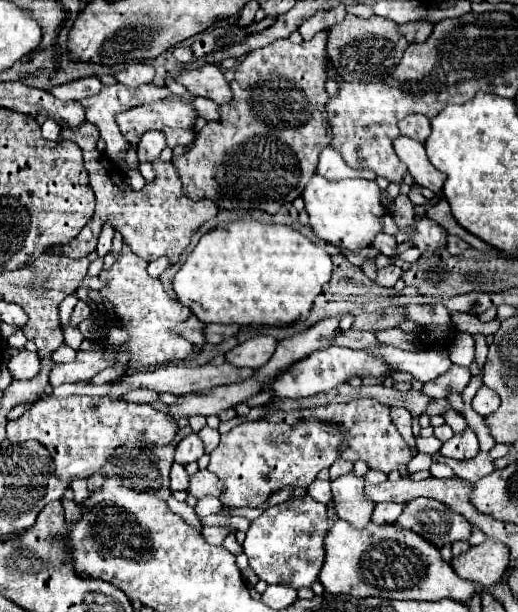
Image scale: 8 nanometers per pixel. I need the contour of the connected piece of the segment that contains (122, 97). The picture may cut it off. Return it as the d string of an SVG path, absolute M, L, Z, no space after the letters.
M114 84L114 86L104 86L102 88L102 94L96 94L94 98L84 98L82 100L82 106L86 110L88 122L92 122L98 128L102 140L106 142L106 156L110 156L114 160L126 148L126 140L122 140L122 134L120 134L118 124L114 120L116 114L120 114L124 110L130 110L134 106L140 106L140 104L150 104L150 102L162 100L170 95L171 92L167 87L154 86L154 84L146 84L146 86L138 86L138 88Z

